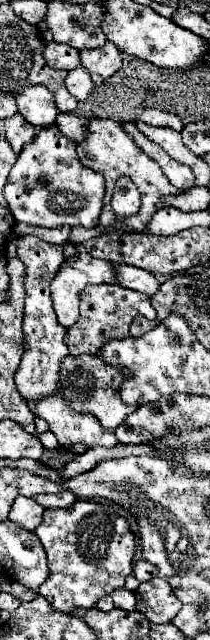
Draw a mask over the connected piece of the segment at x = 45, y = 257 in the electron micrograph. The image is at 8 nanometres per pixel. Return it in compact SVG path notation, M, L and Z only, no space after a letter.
M34 235L18 237L18 259L26 267L26 301L24 301L24 337L26 347L22 355L20 369L16 371L16 387L24 399L36 399L36 395L46 395L48 391L56 391L58 387L58 369L64 357L68 355L68 347L64 347L66 329L62 329L56 321L52 299L50 299L50 283L64 261L62 245L50 245Z

